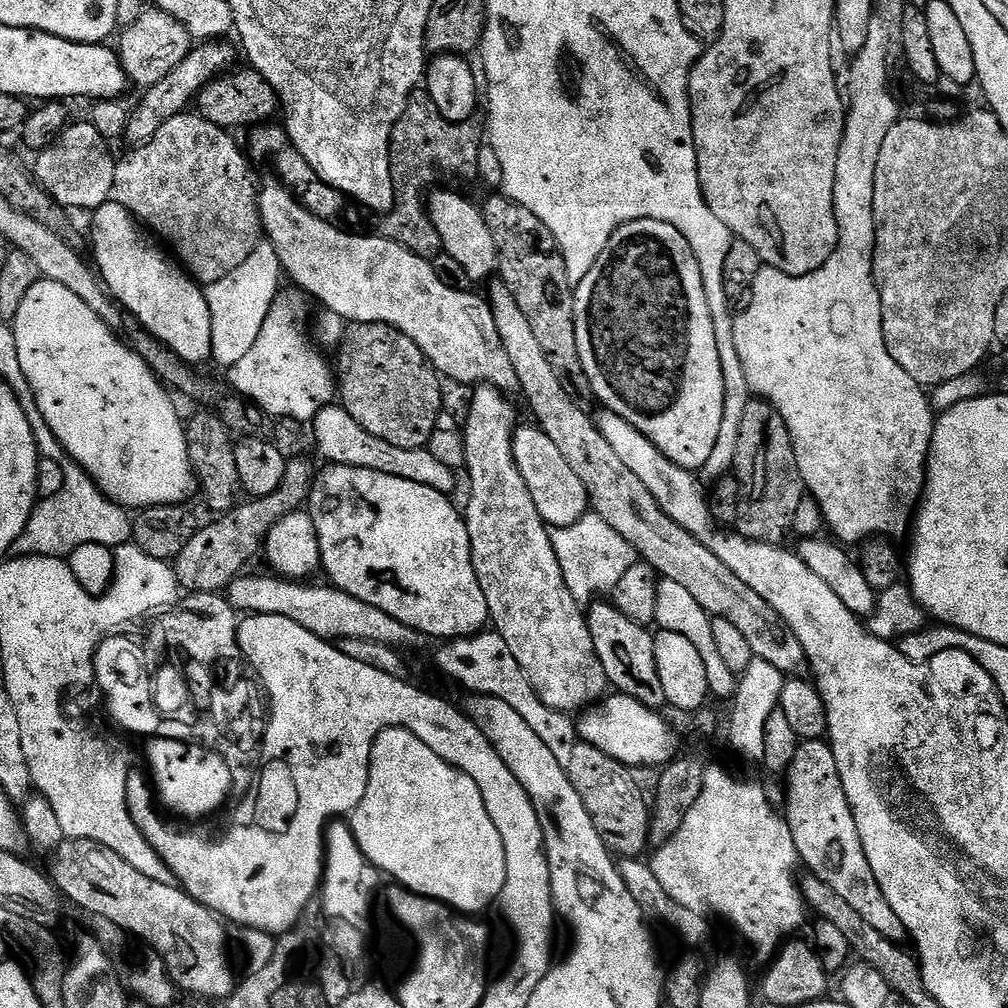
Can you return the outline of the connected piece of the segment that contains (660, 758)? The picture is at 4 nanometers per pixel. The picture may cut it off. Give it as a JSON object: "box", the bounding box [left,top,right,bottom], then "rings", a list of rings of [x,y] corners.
{"box":[575,694,678,770],"rings":[[[608,694],[579,713],[575,721],[576,735],[583,743],[602,750],[602,754],[614,758],[619,764],[627,764],[633,770],[656,770],[667,764],[678,752],[676,736],[660,715],[659,711],[642,706],[642,702],[634,698]]]}

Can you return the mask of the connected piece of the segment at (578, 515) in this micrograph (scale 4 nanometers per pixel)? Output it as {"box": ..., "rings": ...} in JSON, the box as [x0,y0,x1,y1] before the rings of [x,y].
{"box":[512,426,590,528],"rings":[[[538,426],[532,428],[517,427],[512,434],[512,453],[514,462],[522,476],[522,482],[530,490],[530,498],[538,510],[538,514],[546,525],[552,528],[565,528],[589,515],[590,501],[586,494],[586,486],[578,479],[578,474],[570,470],[566,458],[558,451],[558,446],[546,438],[546,434]]]}

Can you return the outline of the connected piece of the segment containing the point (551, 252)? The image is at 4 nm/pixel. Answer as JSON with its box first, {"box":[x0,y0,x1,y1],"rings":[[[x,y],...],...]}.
{"box":[481,194,589,399],"rings":[[[492,194],[481,205],[481,211],[496,246],[499,281],[510,290],[533,327],[534,338],[542,347],[550,370],[561,383],[562,390],[573,399],[580,394],[589,397],[589,380],[578,358],[574,286],[569,282],[565,258],[554,234],[536,214],[503,194]]]}

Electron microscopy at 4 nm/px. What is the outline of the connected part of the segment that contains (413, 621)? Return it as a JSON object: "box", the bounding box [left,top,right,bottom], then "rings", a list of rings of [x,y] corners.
{"box":[306,466,490,641],"rings":[[[343,466],[325,467],[325,472],[315,477],[312,492],[306,501],[306,511],[314,522],[314,530],[318,534],[320,547],[320,566],[323,575],[328,575],[327,583],[339,592],[350,594],[386,614],[390,618],[398,618],[406,627],[422,633],[427,638],[441,636],[441,641],[457,639],[461,636],[475,636],[489,623],[490,617],[486,606],[486,594],[482,594],[482,586],[478,582],[478,574],[474,570],[472,551],[470,550],[470,534],[465,517],[451,504],[449,497],[438,490],[430,490],[430,486],[422,486],[418,482],[410,482],[406,478],[394,478],[390,474],[382,474],[378,470],[365,468],[346,468]]]}

